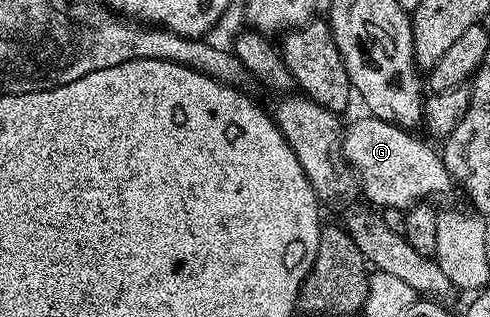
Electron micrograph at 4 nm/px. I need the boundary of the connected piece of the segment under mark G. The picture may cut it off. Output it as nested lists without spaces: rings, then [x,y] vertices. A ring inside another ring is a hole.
[[[362,115],[359,121],[354,121],[351,125],[347,124],[345,126],[344,132],[342,134],[342,154],[346,157],[346,164],[354,170],[354,175],[358,179],[358,184],[360,186],[361,196],[366,196],[368,200],[374,204],[374,207],[396,207],[397,209],[409,209],[419,203],[425,202],[427,199],[434,199],[430,197],[438,197],[441,193],[446,193],[452,186],[452,178],[448,170],[446,170],[445,163],[442,162],[441,152],[437,148],[433,149],[430,145],[425,145],[418,137],[413,137],[415,134],[413,132],[407,131],[398,125],[389,125],[384,119],[379,117],[372,117],[369,115]]]

